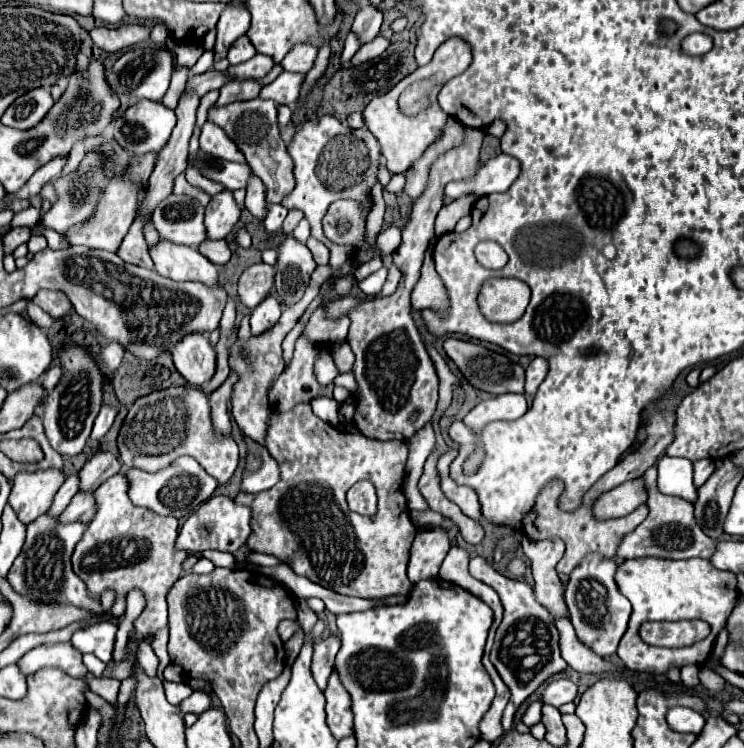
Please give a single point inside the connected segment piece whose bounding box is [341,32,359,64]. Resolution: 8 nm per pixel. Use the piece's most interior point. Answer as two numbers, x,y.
351,45

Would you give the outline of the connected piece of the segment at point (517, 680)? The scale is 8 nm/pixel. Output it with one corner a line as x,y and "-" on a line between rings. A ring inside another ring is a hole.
477,556
477,558
471,558
471,564
469,564
469,572
473,574
473,578
485,582
487,586
491,586
499,598
501,598
501,604
505,608
503,612
503,620
497,628
497,634
495,634
495,644
491,648
491,662
493,666
497,668
499,676
503,678
505,686
509,688
511,692
511,698
509,698
509,704
503,712
503,730
511,730
513,726
513,714
515,710
519,708
521,702
525,702
525,698
529,698
543,680
547,680
549,676
561,672
567,668
567,662
561,658
561,652
559,652
559,632
553,624
553,618
549,614
549,610
545,610
545,606
541,606
535,596
533,596
533,590
529,584
525,584
523,580
511,580
503,574
499,574
485,558

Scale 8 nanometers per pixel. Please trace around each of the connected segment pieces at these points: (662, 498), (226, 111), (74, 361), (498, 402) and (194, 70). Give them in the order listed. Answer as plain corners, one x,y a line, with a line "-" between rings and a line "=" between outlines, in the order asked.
651,466
645,474
645,488
647,488
647,506
649,516
633,530
629,532
617,546
617,558
619,560
631,560
631,558
645,558
645,556
657,556
657,558
709,558
713,554
715,540
707,538
703,530
697,526
693,518
693,504
677,498
667,496
657,490
657,468
=
249,100
249,102
235,102
229,106
221,106
217,110
209,110
211,124
225,130
225,134
237,144
237,148
245,154
247,164
253,172
263,180
267,188
267,202
281,204
281,200
295,188
293,176
293,160
287,152
285,142
279,136
277,128
277,104
273,100
=
65,346
59,356
65,374
43,402
43,426
53,450
57,450
61,456
77,456
85,448
93,420
101,406
103,376
93,358
79,346
=
507,393
491,397
477,404
465,418
463,422
471,426
473,430
481,430
487,422
493,420
517,420
528,410
528,405
524,399
524,394
=
205,50
203,56
197,60
197,64
189,68
189,72
191,74
203,74
203,72
211,70
211,66
213,66
213,52
211,50

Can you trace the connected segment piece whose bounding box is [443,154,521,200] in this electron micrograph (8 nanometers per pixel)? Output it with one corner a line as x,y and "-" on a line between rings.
499,154
491,160
487,160
481,170
471,180
461,182
449,182
445,186
445,198
455,200
461,194
477,194
482,197
491,193
502,193
509,190
509,186
519,178
521,164
513,156

